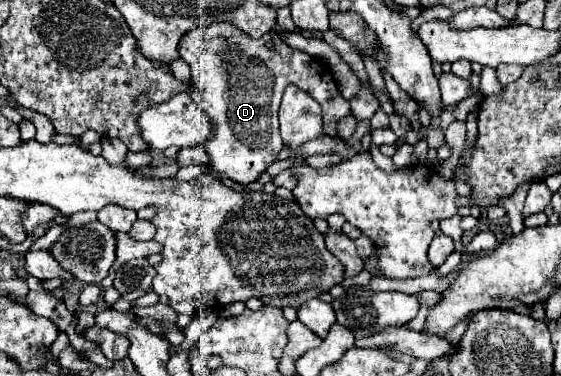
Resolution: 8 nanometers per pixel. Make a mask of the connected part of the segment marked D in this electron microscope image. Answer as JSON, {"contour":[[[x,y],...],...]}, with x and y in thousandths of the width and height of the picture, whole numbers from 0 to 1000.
{"contour":[[[392,59],[371,74],[349,74],[342,85],[332,85],[332,96],[324,96],[321,106],[321,154],[335,165],[342,186],[342,218],[360,239],[357,282],[364,287],[364,298],[374,309],[374,324],[381,330],[381,362],[367,378],[374,441],[396,468],[410,473],[414,484],[428,495],[442,495],[456,484],[474,457],[474,447],[496,420],[496,404],[506,394],[506,378],[499,367],[499,340],[496,340],[496,287],[503,271],[503,245],[517,223],[549,245],[574,282],[578,356],[606,372],[602,319],[624,303],[624,271],[610,261],[602,223],[592,202],[592,186],[585,181],[585,170],[560,160],[545,138],[531,138],[517,128],[492,90],[478,85],[474,96],[446,101],[424,85],[424,74],[417,74],[414,64]]]}

